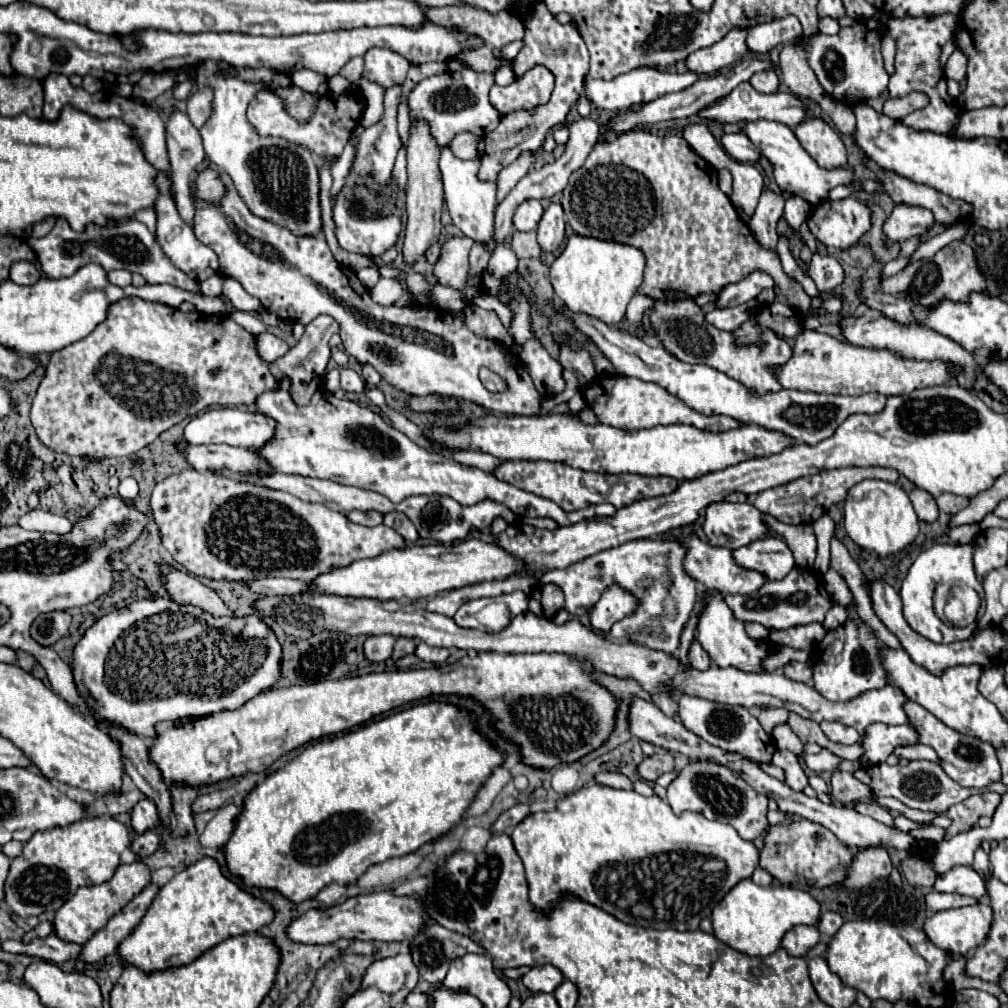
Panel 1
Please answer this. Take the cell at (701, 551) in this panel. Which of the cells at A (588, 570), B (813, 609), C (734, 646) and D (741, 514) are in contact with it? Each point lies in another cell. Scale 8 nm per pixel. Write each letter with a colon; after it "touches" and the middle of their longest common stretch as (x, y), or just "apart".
A: touches (682, 562)
B: touches (749, 593)
C: touches (713, 589)
D: touches (715, 545)

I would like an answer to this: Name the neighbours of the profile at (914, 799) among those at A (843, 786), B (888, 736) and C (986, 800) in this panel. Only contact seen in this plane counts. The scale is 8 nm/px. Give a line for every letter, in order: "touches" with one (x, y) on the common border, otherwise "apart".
A: touches (863, 783)
B: touches (877, 763)
C: touches (963, 799)

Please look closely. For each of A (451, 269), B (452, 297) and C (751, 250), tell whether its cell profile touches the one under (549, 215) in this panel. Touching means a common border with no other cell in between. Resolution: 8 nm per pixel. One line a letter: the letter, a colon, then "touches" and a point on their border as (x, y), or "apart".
A: apart
B: apart
C: touches (563, 212)

